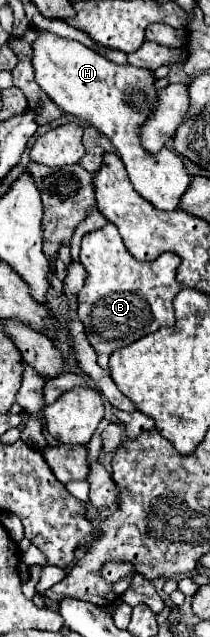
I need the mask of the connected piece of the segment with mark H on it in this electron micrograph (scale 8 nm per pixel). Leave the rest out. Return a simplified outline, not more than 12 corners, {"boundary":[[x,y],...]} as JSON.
{"boundary":[[35,29],[39,87],[117,147],[135,191],[175,211],[191,177],[147,153],[149,69]]}

